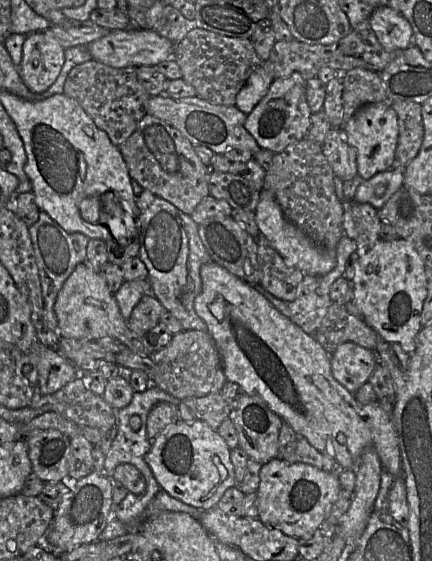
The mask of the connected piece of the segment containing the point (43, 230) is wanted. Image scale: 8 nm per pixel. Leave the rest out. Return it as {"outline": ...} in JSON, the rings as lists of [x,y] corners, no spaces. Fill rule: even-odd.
{"outline":[[[40,211],[38,220],[29,227],[38,274],[44,300],[42,323],[51,331],[59,333],[54,305],[59,291],[75,267],[87,260],[89,238],[82,233],[68,233],[46,212]]]}

